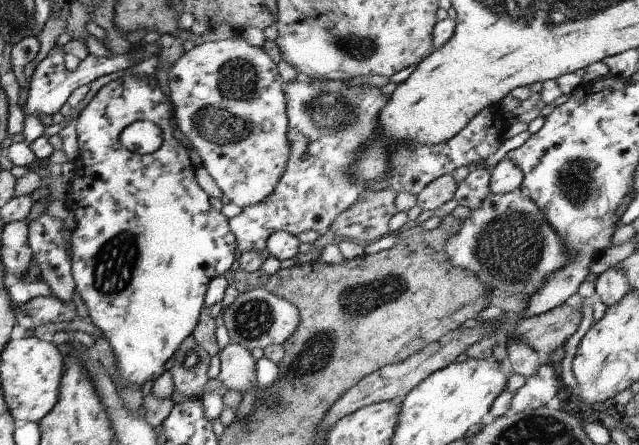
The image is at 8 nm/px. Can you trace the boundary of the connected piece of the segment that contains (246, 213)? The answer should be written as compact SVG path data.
M302 74L302 78L283 85L289 155L274 190L262 202L244 207L238 216L228 220L229 231L236 239L238 254L264 250L268 237L276 231L287 232L293 237L304 231L314 231L319 236L325 234L333 218L358 201L369 185L374 185L373 182L364 184L363 181L356 181L351 167L364 152L363 146L378 134L378 115L389 97L381 94L379 88L368 85L348 88L346 80L307 78Z

